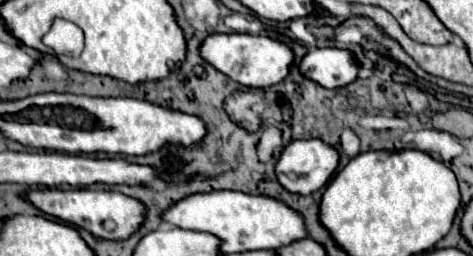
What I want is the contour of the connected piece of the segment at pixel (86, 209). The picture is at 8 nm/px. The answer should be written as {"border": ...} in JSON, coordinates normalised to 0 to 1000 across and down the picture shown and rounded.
{"border":[[[70,738],[53,754],[53,777],[82,824],[112,840],[137,871],[184,895],[218,934],[268,934],[307,855],[302,793],[243,746],[192,746],[192,738]]]}

